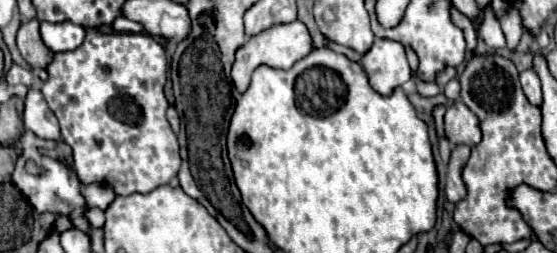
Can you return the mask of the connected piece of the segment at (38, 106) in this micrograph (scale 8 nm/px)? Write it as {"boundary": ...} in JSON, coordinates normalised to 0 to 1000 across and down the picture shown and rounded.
{"boundary":[[[52,344],[52,360],[48,360],[41,486],[45,486],[45,510],[59,518],[74,549],[106,557],[106,542],[110,542],[102,462],[84,423],[84,399],[77,391],[74,360],[63,352],[63,344]]]}

